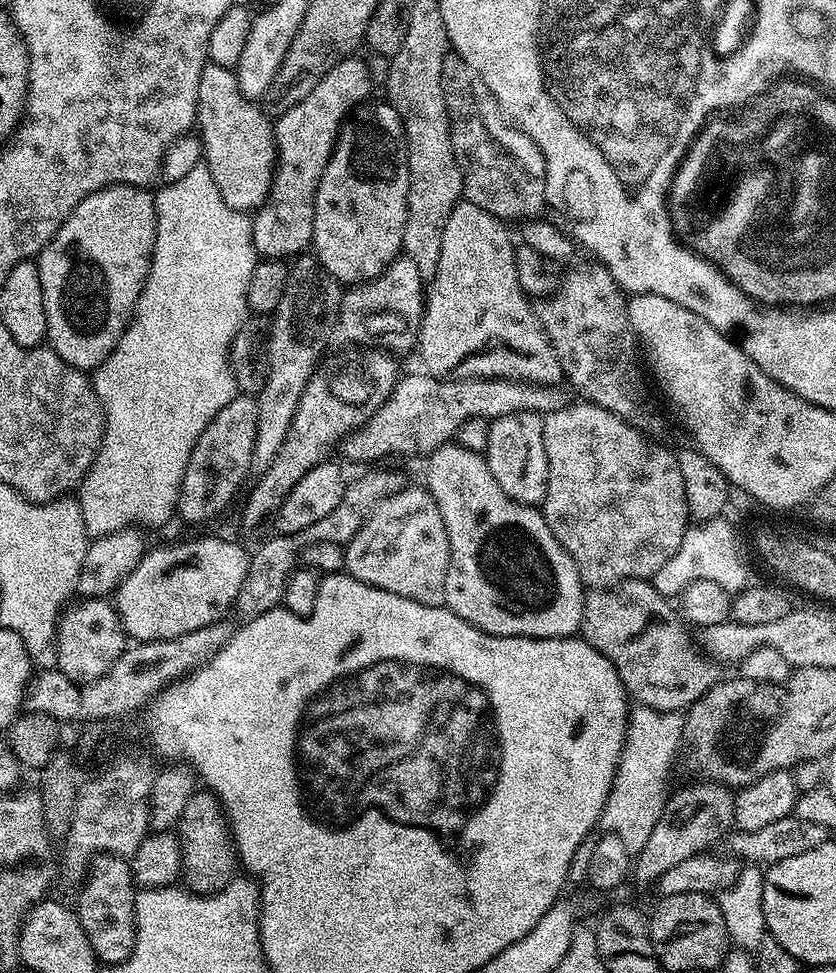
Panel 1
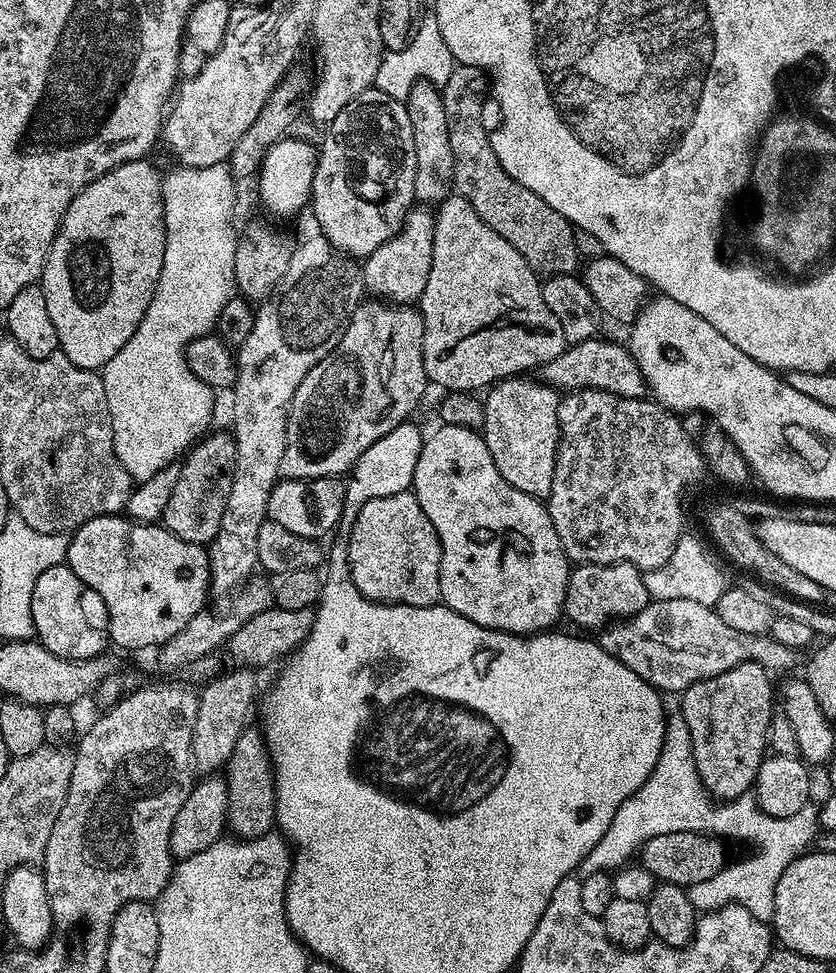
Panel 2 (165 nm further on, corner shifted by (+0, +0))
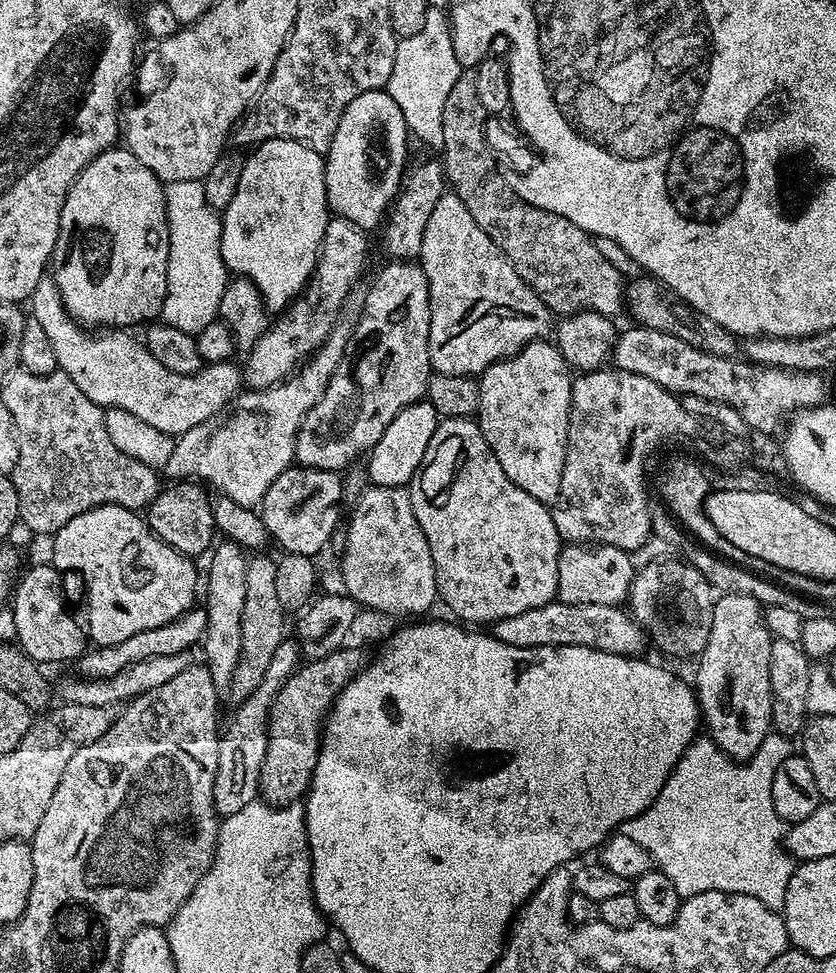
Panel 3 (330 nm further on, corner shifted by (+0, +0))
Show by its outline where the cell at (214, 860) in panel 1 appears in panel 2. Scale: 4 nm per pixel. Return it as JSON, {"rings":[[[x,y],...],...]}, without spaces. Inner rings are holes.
{"rings":[[[249,726],[244,729],[243,734],[234,745],[234,754],[230,754],[226,765],[226,783],[228,787],[228,813],[227,827],[232,828],[231,835],[241,841],[257,840],[269,835],[273,831],[276,822],[276,782],[272,774],[272,764],[268,759],[268,751],[264,742],[261,729]]]}

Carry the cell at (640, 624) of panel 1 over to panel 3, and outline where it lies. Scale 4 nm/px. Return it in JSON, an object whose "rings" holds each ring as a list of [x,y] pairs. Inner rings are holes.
{"rings":[[[568,544],[560,549],[556,595],[567,604],[620,606],[629,599],[633,575],[634,567],[629,553],[623,552],[621,548],[605,544],[595,546]]]}

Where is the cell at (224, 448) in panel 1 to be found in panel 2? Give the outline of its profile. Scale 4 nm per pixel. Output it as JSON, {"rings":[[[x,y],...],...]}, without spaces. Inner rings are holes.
{"rings":[[[213,431],[192,445],[180,464],[180,477],[174,482],[170,502],[162,517],[163,527],[186,542],[209,545],[222,526],[222,510],[226,510],[226,498],[230,498],[230,486],[234,482],[236,461],[236,437],[231,431]]]}

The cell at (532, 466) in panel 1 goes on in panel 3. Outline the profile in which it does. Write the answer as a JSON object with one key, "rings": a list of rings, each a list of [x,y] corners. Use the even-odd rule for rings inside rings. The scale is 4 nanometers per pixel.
{"rings":[[[544,338],[528,344],[513,356],[494,362],[478,377],[480,385],[478,423],[494,458],[498,458],[498,466],[506,470],[506,478],[510,478],[514,486],[526,490],[530,498],[549,506],[556,503],[558,490],[562,486],[562,470],[568,449],[573,379],[573,369],[569,368],[568,363],[562,358],[555,343]]]}

